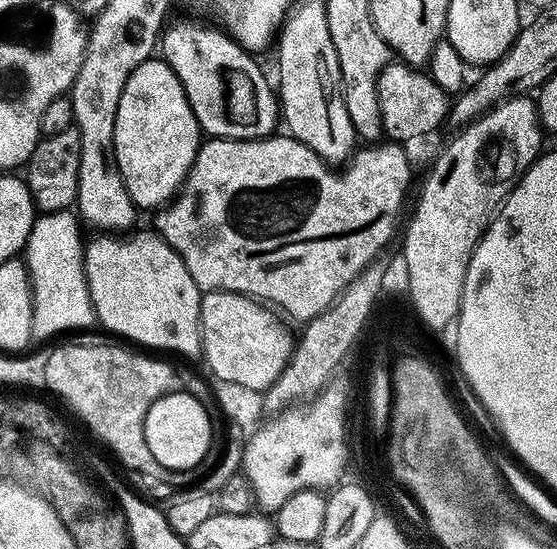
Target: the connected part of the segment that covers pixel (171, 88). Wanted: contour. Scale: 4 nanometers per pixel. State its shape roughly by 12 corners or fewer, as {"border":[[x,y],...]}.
{"border":[[162,59],[127,80],[113,127],[135,206],[183,188],[201,130]]}

